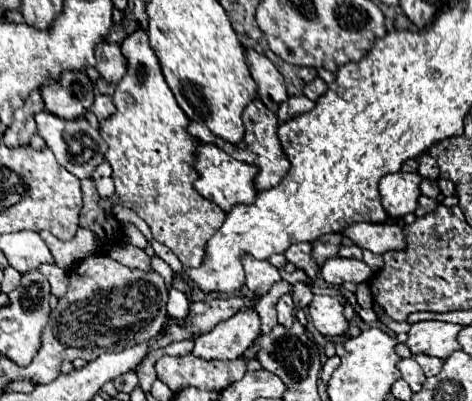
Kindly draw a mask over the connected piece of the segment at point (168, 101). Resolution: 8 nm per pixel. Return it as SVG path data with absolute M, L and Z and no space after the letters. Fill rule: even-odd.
M144 30L134 32L120 48L128 62L128 70L116 84L112 96L116 112L100 120L100 134L108 144L106 162L112 166L116 190L112 198L100 198L94 182L82 180L84 206L78 226L94 232L98 244L102 244L102 252L106 252L124 238L122 224L116 220L112 208L118 204L126 206L150 226L154 240L166 244L184 266L198 268L204 260L206 242L222 226L226 214L210 200L202 198L192 186L198 178L198 172L194 172L196 138L188 132L190 120L182 114L172 90L166 86L148 34Z

